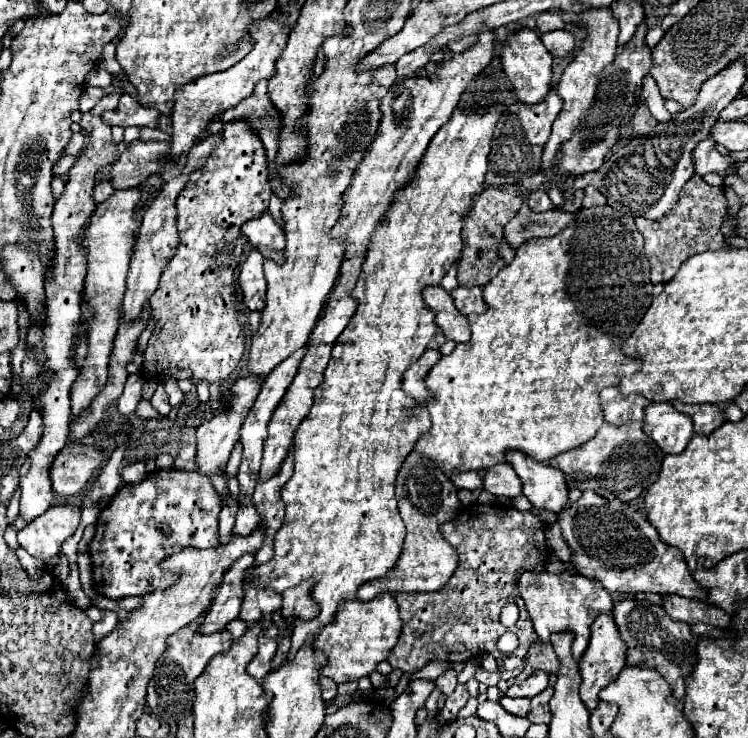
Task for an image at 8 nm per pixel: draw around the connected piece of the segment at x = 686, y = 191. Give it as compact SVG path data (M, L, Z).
M693 176L679 194L679 200L671 212L667 212L659 220L637 218L637 228L645 238L645 252L651 262L651 282L661 284L669 282L679 266L695 254L705 250L719 250L727 244L723 242L723 234L719 232L723 224L723 216L727 214L727 200L721 186L709 186L701 176Z

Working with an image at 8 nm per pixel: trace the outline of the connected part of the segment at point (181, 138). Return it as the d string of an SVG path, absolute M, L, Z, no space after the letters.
M267 16L255 24L251 24L251 36L255 40L253 50L235 66L231 66L225 72L217 72L217 74L207 74L201 76L199 80L191 80L191 84L183 84L183 88L179 88L179 92L175 92L175 108L173 108L173 126L171 126L171 146L167 152L169 160L179 160L181 154L187 154L199 140L205 140L207 136L211 136L209 132L209 124L219 120L223 116L223 112L227 112L229 108L235 108L241 100L249 98L253 94L253 88L259 80L263 78L271 78L275 74L275 62L281 56L285 44L287 44L287 36L289 36L289 28L285 22L279 22L279 18Z

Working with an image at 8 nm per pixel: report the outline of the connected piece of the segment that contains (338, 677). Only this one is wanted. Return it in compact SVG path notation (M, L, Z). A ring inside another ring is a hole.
M381 592L369 602L343 600L339 604L335 620L317 634L317 640L313 644L315 650L323 650L329 654L329 662L321 670L321 674L333 678L337 684L367 676L379 662L387 658L391 648L397 644L401 628L403 624L399 618L397 602L391 592Z

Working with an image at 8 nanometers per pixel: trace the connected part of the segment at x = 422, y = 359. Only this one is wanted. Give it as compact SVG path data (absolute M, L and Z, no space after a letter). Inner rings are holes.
M427 350L407 368L403 390L409 396L413 396L415 400L427 400L427 388L423 384L423 376L427 376L427 372L439 362L439 358L441 358L439 350Z

